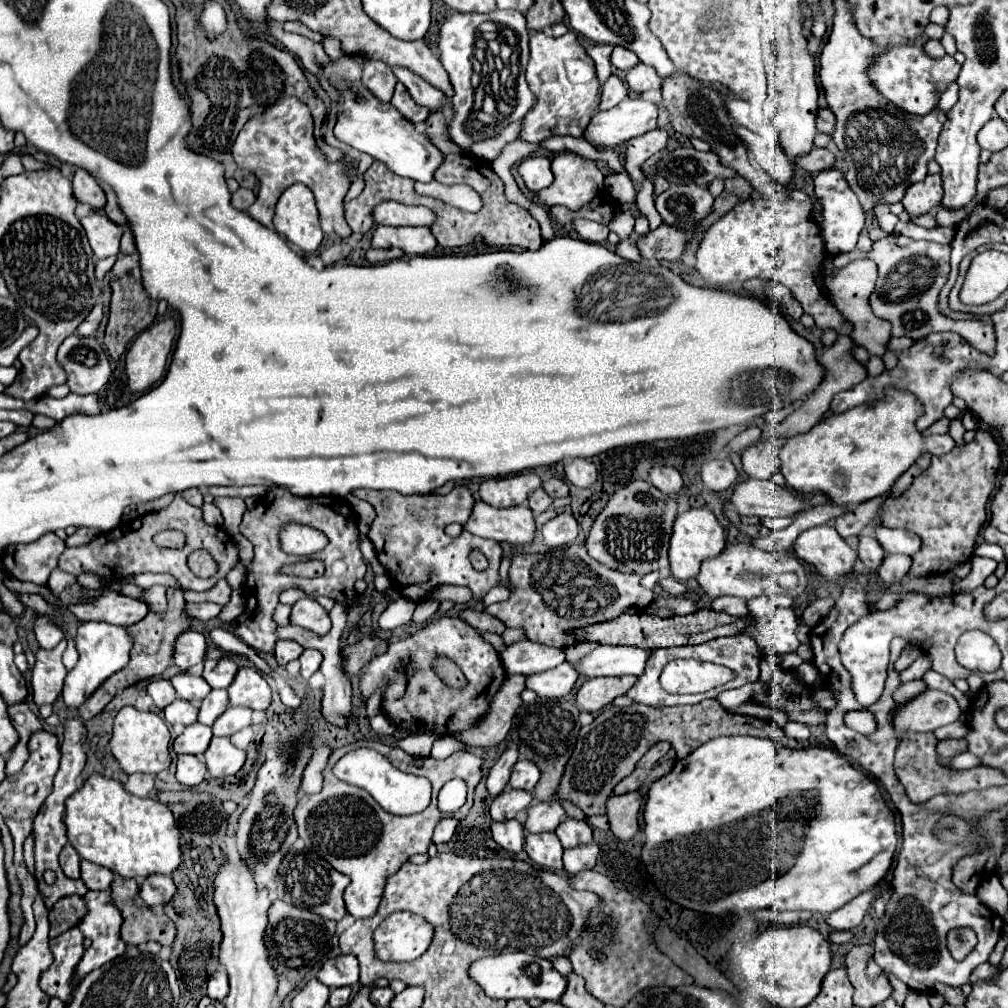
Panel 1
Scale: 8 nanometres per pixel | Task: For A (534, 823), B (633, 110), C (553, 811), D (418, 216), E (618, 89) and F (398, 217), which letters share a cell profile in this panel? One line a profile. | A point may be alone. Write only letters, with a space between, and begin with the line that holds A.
A C
B
D F
E

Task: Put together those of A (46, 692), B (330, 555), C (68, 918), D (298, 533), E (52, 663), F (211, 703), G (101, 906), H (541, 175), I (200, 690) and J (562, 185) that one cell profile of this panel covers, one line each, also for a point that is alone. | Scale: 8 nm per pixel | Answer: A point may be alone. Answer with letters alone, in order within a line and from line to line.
A E
B
C
D
F
G
H
I
J

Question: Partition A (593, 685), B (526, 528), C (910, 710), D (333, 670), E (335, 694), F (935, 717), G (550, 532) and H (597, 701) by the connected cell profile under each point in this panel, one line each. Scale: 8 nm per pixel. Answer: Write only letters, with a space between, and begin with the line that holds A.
A H
B
C F
D E
G

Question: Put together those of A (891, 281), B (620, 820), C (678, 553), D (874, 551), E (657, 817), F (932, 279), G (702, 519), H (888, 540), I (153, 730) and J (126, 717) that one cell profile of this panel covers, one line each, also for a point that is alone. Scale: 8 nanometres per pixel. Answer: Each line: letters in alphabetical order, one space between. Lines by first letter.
A F
B
C G
D
E
H
I J

